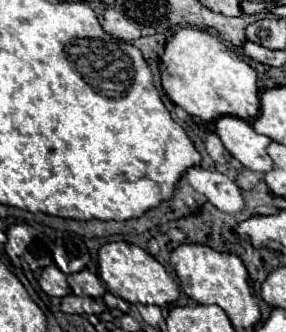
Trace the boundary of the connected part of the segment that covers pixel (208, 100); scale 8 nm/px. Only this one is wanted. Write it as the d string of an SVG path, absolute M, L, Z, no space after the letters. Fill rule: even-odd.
M181 28L175 32L161 56L159 72L161 86L167 96L187 114L205 122L227 114L243 120L253 120L259 114L257 72L209 32L197 28Z

